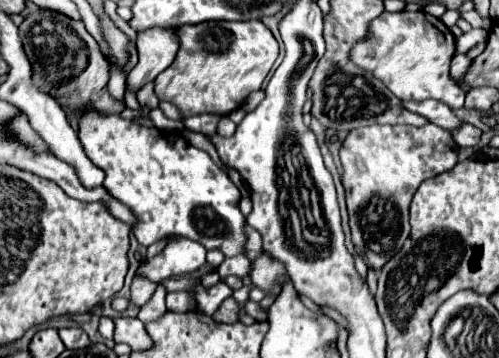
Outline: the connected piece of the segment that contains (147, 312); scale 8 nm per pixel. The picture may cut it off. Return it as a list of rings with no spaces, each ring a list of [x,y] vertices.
[[[158,286],[158,288],[156,288],[156,292],[154,292],[154,296],[150,298],[150,302],[148,302],[148,304],[144,304],[144,306],[140,308],[138,318],[140,318],[144,324],[158,320],[158,318],[166,312],[164,296],[166,296],[166,290],[164,290],[162,286]]]

